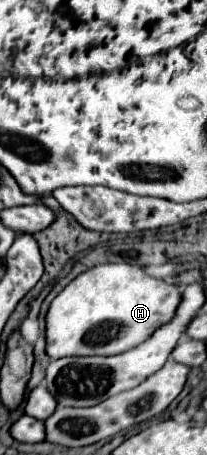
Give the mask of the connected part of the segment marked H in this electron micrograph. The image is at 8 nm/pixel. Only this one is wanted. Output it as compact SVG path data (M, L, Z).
M99 264L79 274L51 302L45 316L45 352L51 358L121 354L169 322L179 302L181 294L177 286L151 278L145 268Z

